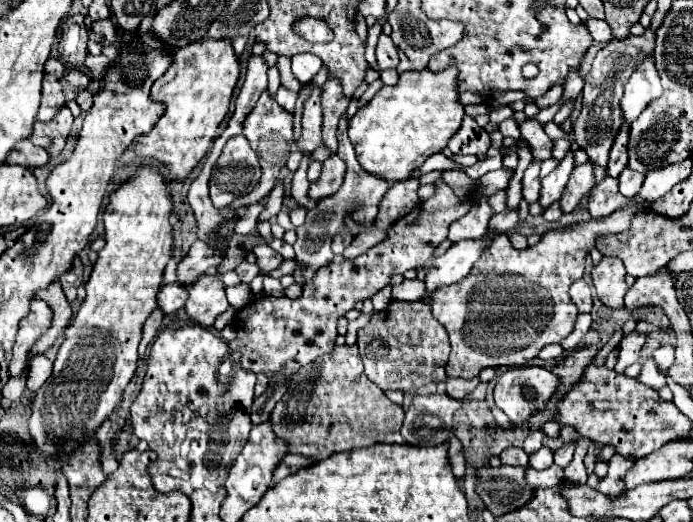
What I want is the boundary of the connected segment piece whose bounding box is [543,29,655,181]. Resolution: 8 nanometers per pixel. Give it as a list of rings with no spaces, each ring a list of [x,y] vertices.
[[[647,29],[641,37],[627,37],[627,39],[621,39],[621,41],[613,39],[609,45],[605,45],[597,53],[591,71],[585,75],[585,87],[581,91],[583,111],[581,111],[579,119],[573,123],[573,131],[565,133],[554,122],[543,125],[545,133],[551,139],[575,139],[579,143],[579,147],[583,147],[587,151],[589,159],[595,163],[597,181],[601,181],[605,177],[609,149],[611,149],[613,139],[615,139],[615,135],[619,131],[619,125],[623,121],[623,113],[619,109],[619,101],[623,97],[623,85],[627,83],[627,79],[631,77],[631,73],[635,71],[639,61],[643,61],[643,57],[647,53],[653,53],[653,47],[655,47],[655,33],[651,29]]]

